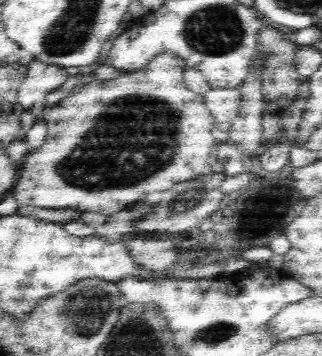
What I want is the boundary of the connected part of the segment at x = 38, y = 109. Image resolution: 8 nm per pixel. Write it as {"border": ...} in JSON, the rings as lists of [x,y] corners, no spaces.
{"border":[[[33,58],[28,64],[27,74],[19,88],[19,103],[33,113],[43,113],[43,99],[49,91],[57,89],[67,78],[65,68],[43,63]]]}

